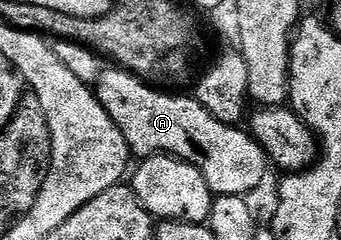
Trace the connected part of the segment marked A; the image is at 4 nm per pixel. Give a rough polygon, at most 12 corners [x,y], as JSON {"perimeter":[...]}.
{"perimeter":[[119,66],[94,91],[133,157],[193,164],[213,197],[270,169],[243,127]]}

